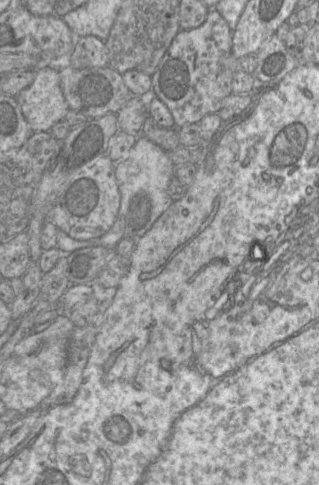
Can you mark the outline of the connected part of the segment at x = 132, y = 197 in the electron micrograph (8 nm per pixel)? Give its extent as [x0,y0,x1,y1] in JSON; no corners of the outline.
[56,135,175,254]

